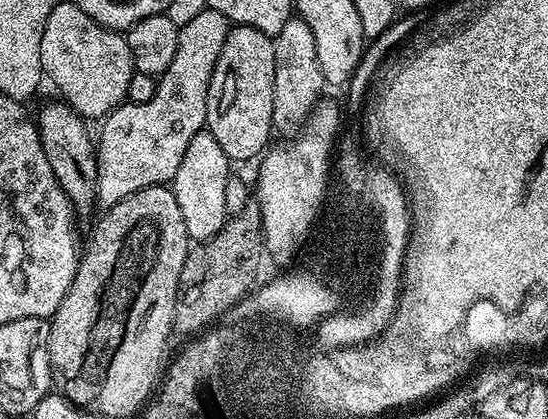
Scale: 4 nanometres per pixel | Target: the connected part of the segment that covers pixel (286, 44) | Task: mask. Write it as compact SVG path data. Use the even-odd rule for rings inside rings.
M291 16L279 28L277 34L272 35L275 48L275 96L273 97L273 129L279 135L285 134L293 125L304 123L313 113L313 107L318 101L317 93L326 80L321 75L315 36L311 36L311 28L300 16Z

